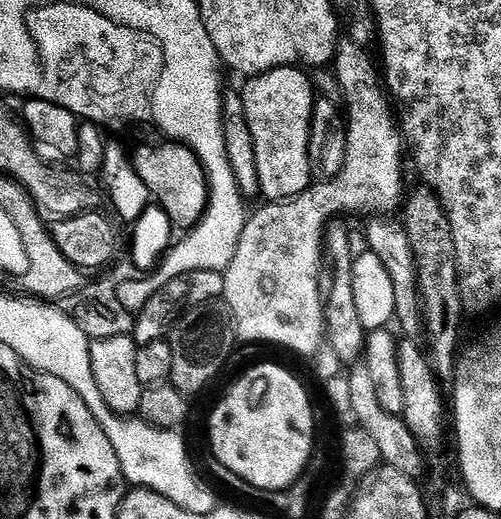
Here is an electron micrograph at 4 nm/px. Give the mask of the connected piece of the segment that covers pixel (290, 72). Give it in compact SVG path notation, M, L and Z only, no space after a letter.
M298 67L276 68L258 76L248 77L245 88L240 89L243 98L243 110L247 114L247 126L251 126L251 138L255 138L255 162L259 162L259 186L261 196L269 202L294 200L301 192L311 186L308 146L309 128L312 126L313 84L309 81L310 73Z

